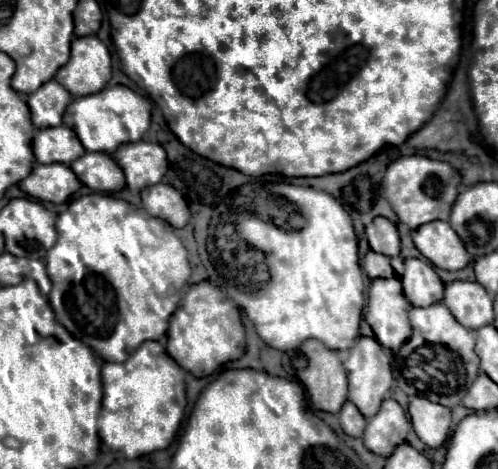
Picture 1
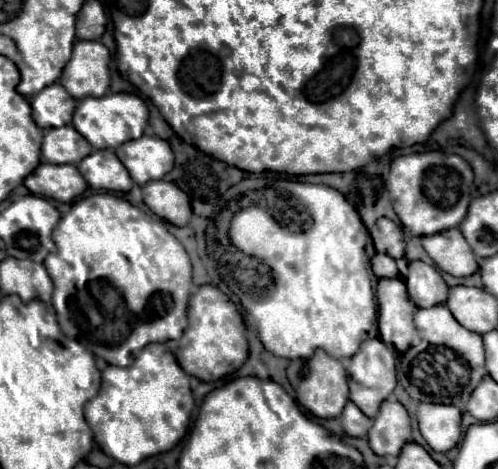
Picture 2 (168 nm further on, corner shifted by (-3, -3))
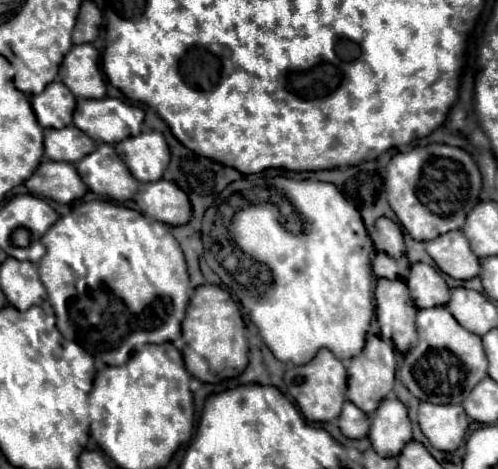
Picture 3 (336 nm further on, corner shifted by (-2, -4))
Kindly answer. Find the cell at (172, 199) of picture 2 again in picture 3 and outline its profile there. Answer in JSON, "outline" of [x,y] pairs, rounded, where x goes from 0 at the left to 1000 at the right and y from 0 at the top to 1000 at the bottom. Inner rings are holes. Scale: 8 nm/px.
{"outline":[[[333,382],[285,390],[273,416],[273,433],[289,458],[337,480],[373,480],[386,458],[373,412]]]}

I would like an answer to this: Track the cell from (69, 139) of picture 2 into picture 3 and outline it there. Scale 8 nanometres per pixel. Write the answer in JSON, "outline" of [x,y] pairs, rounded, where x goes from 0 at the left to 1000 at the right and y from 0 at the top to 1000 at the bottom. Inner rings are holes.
{"outline":[[[149,267],[124,275],[88,275],[88,330],[104,343],[153,348],[189,318],[193,305]]]}

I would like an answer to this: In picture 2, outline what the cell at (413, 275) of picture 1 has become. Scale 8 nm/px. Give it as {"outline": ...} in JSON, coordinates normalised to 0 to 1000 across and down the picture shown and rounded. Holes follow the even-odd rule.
{"outline":[[[825,559],[821,584],[813,593],[817,618],[825,640],[841,657],[865,657],[878,648],[890,648],[898,640],[898,606],[886,593],[882,576],[873,567],[861,567],[853,559]]]}

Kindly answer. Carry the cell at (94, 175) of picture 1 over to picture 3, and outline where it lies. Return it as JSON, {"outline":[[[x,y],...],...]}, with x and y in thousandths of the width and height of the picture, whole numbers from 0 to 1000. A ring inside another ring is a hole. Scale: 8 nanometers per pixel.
{"outline":[[[197,309],[197,318],[153,348],[165,386],[181,407],[213,416],[233,429],[257,429],[277,403],[277,386],[261,373],[249,343],[229,326],[225,309]]]}

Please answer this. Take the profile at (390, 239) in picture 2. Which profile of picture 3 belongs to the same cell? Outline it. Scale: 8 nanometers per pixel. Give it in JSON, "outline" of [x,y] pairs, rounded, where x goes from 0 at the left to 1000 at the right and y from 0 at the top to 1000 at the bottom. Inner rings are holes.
{"outline":[[[763,463],[755,471],[755,488],[759,488],[759,514],[755,514],[755,531],[779,539],[791,552],[803,552],[811,544],[811,505],[807,505],[807,488],[775,463]]]}

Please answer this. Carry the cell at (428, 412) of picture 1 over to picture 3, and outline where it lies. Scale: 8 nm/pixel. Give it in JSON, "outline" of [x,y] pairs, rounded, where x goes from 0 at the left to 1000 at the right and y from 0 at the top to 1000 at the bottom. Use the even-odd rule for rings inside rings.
{"outline":[[[843,859],[839,902],[871,957],[912,962],[928,945],[944,898],[928,864]]]}

